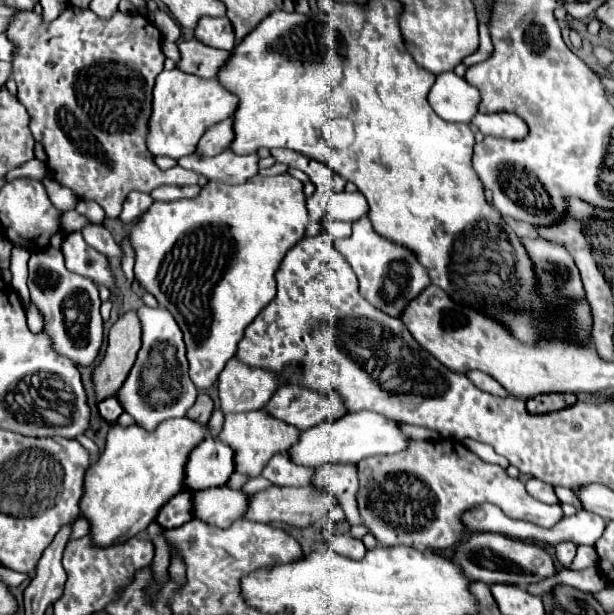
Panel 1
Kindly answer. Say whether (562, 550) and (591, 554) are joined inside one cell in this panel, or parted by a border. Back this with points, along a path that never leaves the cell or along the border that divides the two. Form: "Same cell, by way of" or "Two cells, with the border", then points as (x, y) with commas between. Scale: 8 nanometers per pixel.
Two cells, with the border (565, 568), (573, 562), (576, 556), (578, 546)

